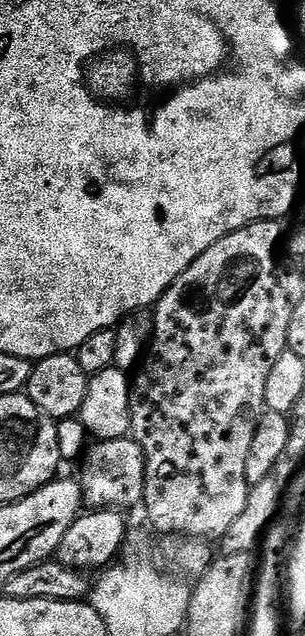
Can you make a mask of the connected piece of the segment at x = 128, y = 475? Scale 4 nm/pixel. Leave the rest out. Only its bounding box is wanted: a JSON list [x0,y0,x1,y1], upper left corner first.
[80,437,146,509]

